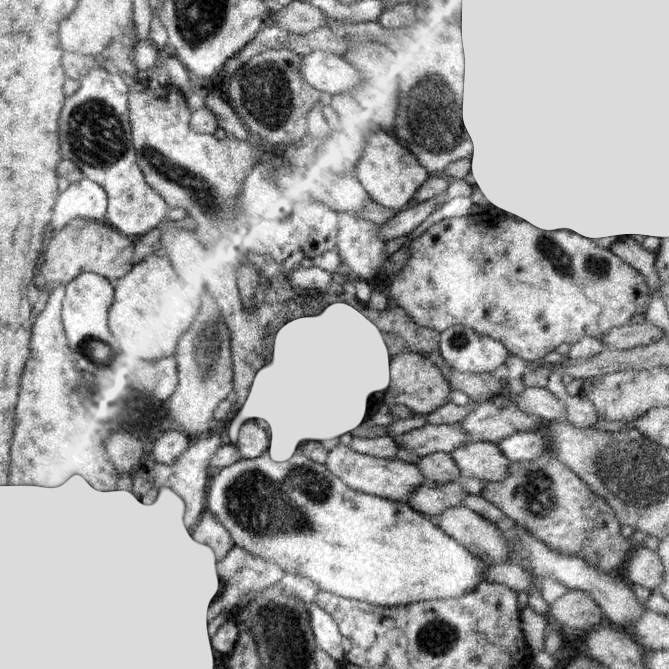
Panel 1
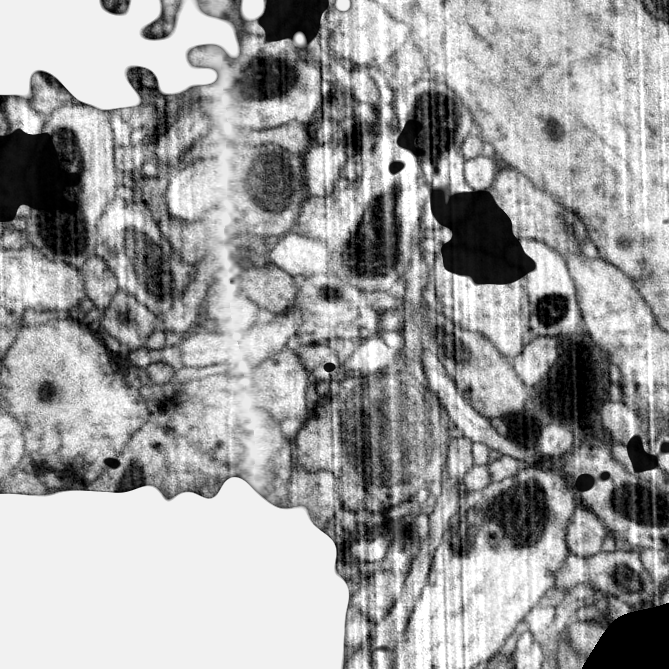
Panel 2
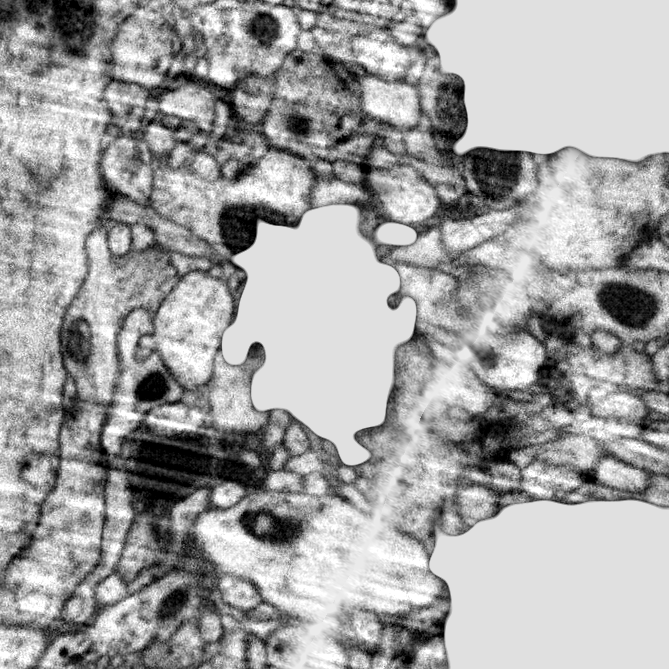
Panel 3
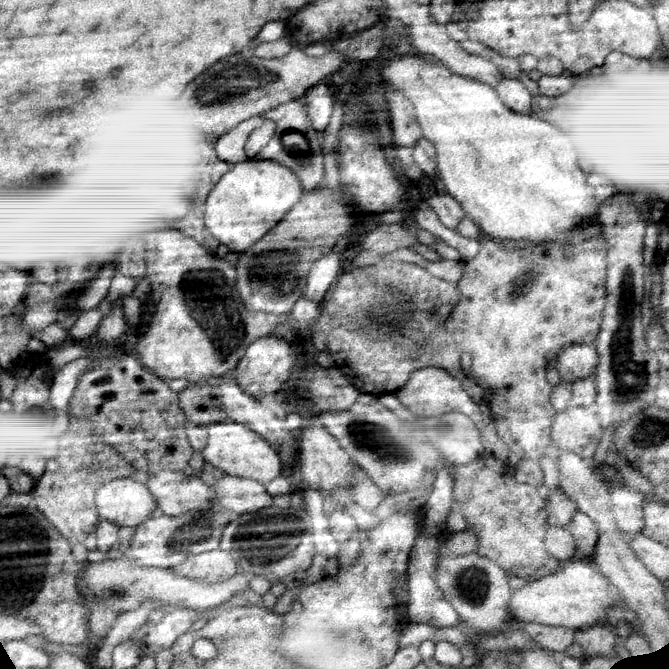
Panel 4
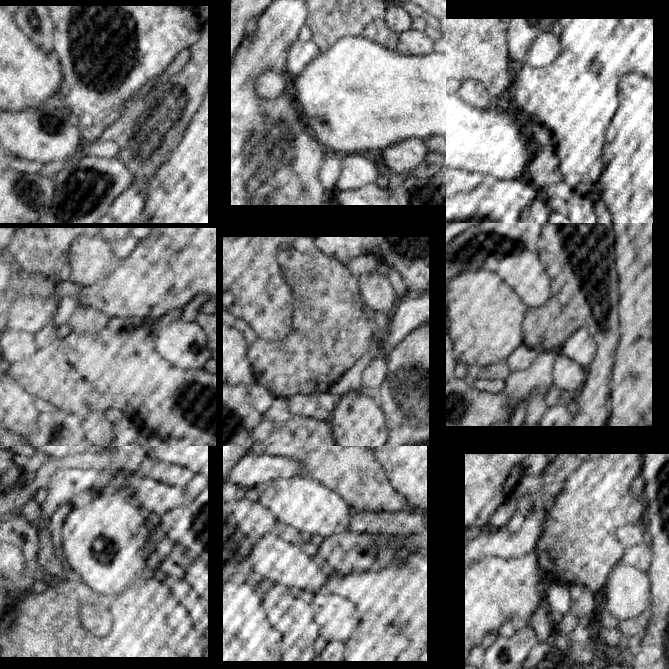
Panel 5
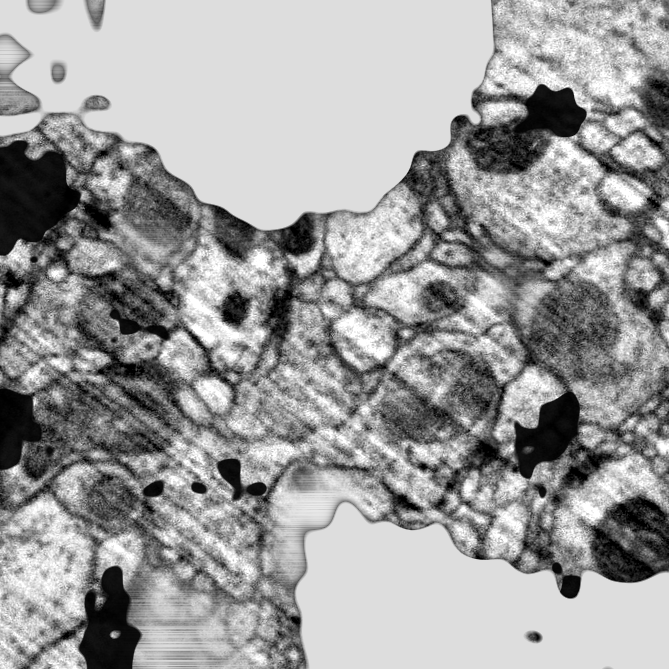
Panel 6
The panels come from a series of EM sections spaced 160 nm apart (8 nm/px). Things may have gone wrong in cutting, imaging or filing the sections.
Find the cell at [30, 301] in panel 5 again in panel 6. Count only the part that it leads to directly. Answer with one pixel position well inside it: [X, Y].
[241, 622]

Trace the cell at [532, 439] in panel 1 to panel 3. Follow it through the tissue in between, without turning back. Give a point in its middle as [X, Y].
[612, 474]

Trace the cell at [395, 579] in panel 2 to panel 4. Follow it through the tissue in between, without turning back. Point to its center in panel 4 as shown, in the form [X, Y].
[576, 364]

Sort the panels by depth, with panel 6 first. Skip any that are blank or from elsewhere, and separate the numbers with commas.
6, 5, 4, 3, 2, 1

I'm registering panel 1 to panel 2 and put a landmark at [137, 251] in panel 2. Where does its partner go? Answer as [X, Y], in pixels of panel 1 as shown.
[446, 83]

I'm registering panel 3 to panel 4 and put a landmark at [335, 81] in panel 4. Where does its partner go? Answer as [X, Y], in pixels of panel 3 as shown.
[136, 450]

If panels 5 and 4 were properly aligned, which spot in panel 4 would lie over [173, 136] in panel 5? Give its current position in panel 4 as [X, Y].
[614, 299]

